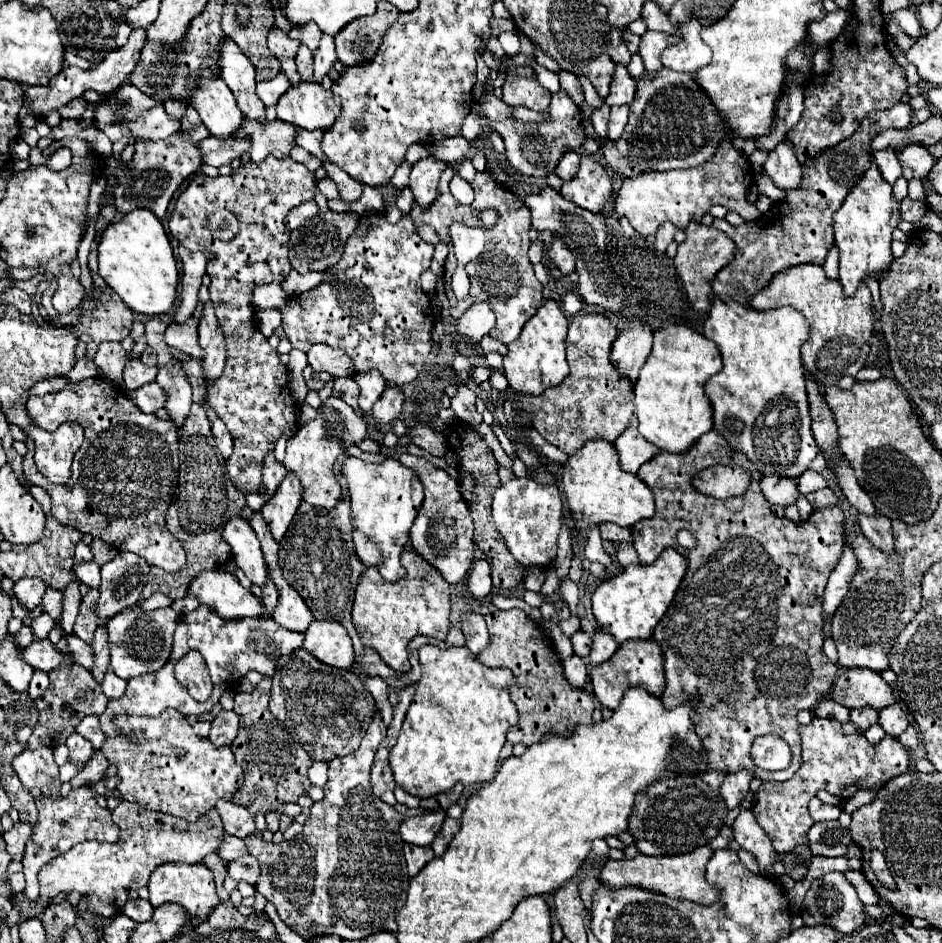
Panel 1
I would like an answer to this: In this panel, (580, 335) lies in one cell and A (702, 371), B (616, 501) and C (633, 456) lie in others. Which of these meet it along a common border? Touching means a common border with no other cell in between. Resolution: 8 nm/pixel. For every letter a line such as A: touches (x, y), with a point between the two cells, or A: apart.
A: touches (635, 407)
B: touches (590, 440)
C: touches (624, 430)

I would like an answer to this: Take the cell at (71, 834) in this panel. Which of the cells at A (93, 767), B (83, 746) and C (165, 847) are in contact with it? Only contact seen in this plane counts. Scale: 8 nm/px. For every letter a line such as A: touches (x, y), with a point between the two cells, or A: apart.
A: touches (82, 786)
B: apart
C: touches (68, 850)

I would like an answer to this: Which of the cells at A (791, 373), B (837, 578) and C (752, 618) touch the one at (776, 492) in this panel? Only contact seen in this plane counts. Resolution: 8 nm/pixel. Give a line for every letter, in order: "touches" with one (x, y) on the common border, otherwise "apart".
A: touches (779, 475)
B: apart
C: touches (762, 492)

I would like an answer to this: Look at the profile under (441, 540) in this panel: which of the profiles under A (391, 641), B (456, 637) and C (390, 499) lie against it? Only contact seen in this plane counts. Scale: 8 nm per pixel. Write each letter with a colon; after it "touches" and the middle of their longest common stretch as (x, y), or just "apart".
A: touches (429, 564)
B: apart
C: touches (423, 492)

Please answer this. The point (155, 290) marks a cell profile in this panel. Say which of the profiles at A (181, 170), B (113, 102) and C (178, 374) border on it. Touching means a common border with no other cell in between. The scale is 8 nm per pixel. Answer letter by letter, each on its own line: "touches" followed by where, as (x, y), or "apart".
A: touches (146, 208)
B: apart
C: apart

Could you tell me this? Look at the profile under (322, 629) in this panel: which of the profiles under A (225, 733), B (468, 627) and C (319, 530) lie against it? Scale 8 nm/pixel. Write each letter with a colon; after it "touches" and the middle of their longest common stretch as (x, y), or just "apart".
A: apart
B: apart
C: touches (345, 630)

